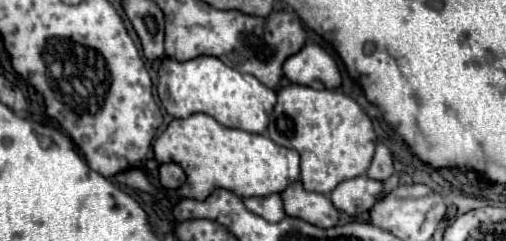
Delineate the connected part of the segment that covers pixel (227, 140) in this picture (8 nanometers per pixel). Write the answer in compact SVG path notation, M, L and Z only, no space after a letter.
M195 113L187 119L173 119L169 127L155 139L153 153L159 163L175 161L177 165L183 167L185 175L189 173L189 183L187 181L183 183L183 187L179 189L179 195L189 197L189 199L199 199L199 201L207 199L211 191L217 187L227 187L229 191L235 191L239 197L257 197L257 195L261 197L261 195L281 193L287 189L287 185L299 179L299 153L297 151L273 143L267 135L251 135L241 129L227 129L205 113Z

